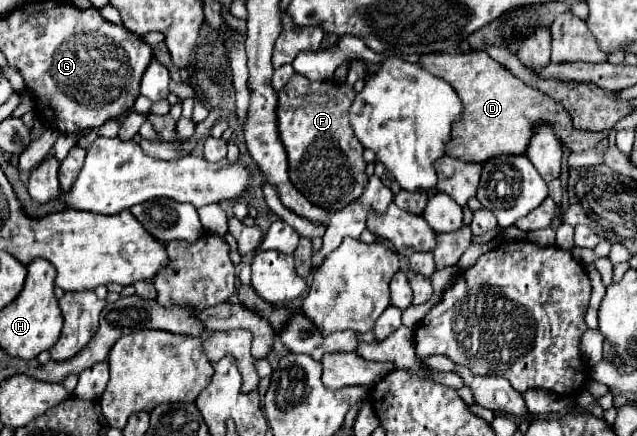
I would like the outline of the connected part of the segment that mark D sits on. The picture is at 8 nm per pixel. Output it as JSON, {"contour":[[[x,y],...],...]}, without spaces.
{"contour":[[[471,51],[471,53],[467,53],[467,55],[463,55],[463,53],[457,53],[457,55],[437,55],[437,53],[433,53],[433,55],[421,55],[421,59],[417,61],[417,65],[421,65],[425,71],[429,71],[429,73],[433,73],[433,75],[437,75],[437,77],[441,77],[441,79],[445,79],[445,81],[449,81],[449,85],[457,91],[457,95],[459,95],[459,99],[461,99],[461,103],[463,103],[463,113],[461,113],[461,119],[453,125],[453,139],[449,139],[449,147],[445,147],[445,153],[447,155],[451,155],[451,157],[457,157],[457,159],[463,159],[463,161],[475,161],[475,163],[485,163],[487,159],[491,159],[491,157],[497,157],[497,155],[519,155],[519,153],[525,153],[525,147],[527,147],[527,143],[529,143],[529,139],[531,139],[531,129],[533,129],[533,123],[541,123],[541,121],[547,121],[547,123],[553,123],[553,127],[557,129],[557,135],[559,135],[559,139],[563,141],[563,143],[567,143],[571,149],[577,149],[577,151],[585,151],[585,149],[589,149],[589,147],[593,147],[601,137],[603,137],[603,133],[597,133],[597,135],[593,135],[593,133],[581,133],[581,131],[575,131],[573,127],[571,127],[571,119],[569,119],[569,113],[565,111],[565,107],[563,107],[563,111],[561,111],[561,103],[555,103],[555,99],[551,99],[549,95],[545,95],[545,93],[541,93],[541,91],[537,91],[537,89],[533,89],[533,87],[527,87],[521,79],[517,79],[509,69],[505,69],[501,63],[497,63],[495,59],[491,59],[485,51]]]}

